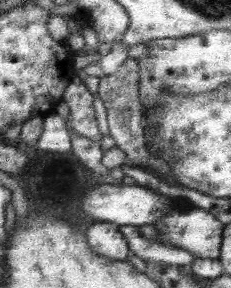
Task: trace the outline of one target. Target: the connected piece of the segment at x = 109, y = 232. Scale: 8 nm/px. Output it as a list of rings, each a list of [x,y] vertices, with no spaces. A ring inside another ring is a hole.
[[[94,223],[89,227],[87,237],[96,253],[110,257],[114,261],[124,261],[130,251],[126,238],[114,223]]]

